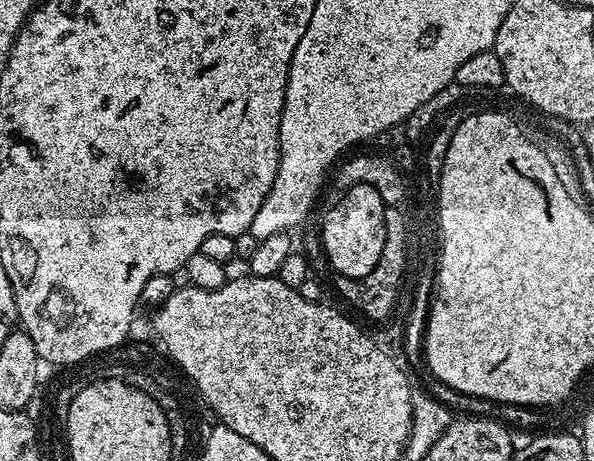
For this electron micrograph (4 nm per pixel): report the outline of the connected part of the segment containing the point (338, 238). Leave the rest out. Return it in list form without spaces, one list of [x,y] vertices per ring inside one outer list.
[[[356,184],[352,188],[341,191],[338,203],[320,222],[321,249],[326,250],[326,258],[335,271],[335,275],[343,278],[363,278],[376,268],[376,260],[380,260],[380,252],[384,252],[386,239],[386,201],[368,184]]]

